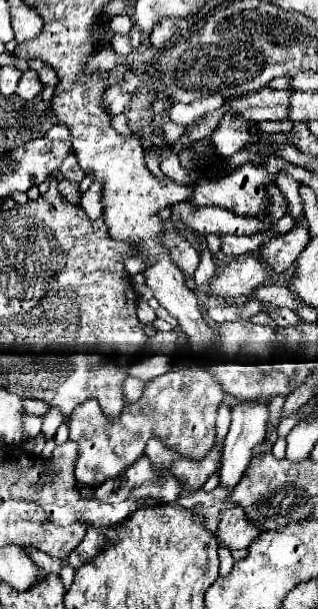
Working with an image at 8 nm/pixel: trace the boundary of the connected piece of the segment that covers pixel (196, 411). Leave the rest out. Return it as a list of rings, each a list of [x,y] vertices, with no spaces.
[[[184,367],[176,373],[164,373],[144,385],[144,393],[136,403],[126,403],[120,417],[112,419],[102,413],[98,403],[82,403],[68,421],[70,439],[78,443],[76,481],[80,485],[98,487],[106,479],[120,477],[142,453],[152,437],[160,437],[170,447],[178,447],[182,455],[202,457],[216,437],[216,411],[224,399],[222,387],[202,367]]]

